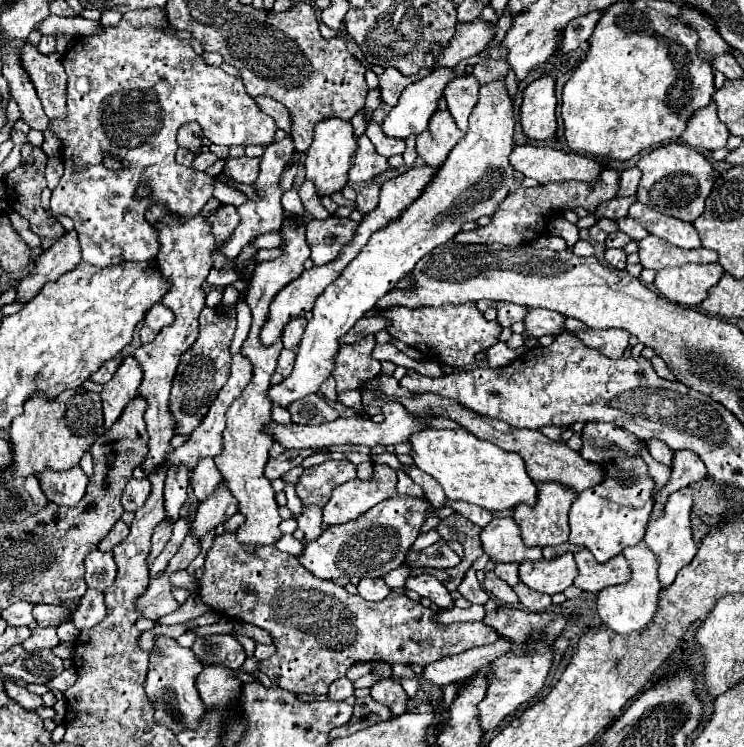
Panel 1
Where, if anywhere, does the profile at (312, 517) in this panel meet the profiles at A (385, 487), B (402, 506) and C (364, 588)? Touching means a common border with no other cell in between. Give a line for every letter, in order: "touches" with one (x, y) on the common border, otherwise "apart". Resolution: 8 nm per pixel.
A: touches (321, 518)
B: touches (317, 537)
C: apart

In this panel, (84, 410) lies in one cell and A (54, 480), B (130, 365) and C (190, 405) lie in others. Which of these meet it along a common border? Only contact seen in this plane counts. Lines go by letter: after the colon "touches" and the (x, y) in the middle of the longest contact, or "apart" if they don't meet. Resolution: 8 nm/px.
A: touches (59, 471)
B: touches (102, 412)
C: apart

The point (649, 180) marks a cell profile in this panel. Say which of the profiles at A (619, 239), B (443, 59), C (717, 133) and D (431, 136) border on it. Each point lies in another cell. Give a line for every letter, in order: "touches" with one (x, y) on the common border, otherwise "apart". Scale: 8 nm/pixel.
A: apart
B: apart
C: touches (690, 146)
D: apart

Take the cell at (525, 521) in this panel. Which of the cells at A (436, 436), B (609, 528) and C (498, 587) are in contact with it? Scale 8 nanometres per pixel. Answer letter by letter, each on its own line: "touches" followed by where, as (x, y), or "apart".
A: touches (528, 504)
B: touches (568, 518)
C: apart

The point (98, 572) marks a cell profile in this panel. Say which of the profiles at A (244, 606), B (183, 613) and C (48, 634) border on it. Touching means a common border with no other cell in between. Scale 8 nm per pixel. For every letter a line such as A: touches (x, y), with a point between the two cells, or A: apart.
A: apart
B: apart
C: apart

